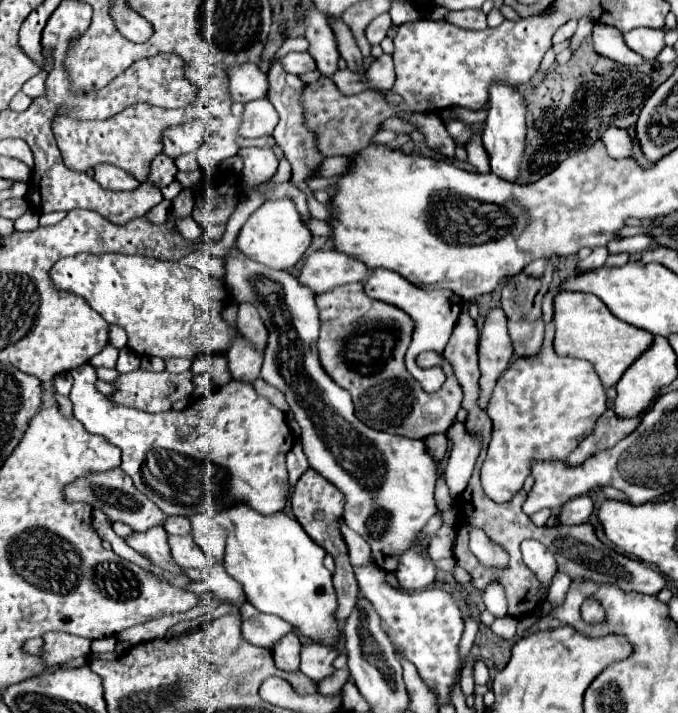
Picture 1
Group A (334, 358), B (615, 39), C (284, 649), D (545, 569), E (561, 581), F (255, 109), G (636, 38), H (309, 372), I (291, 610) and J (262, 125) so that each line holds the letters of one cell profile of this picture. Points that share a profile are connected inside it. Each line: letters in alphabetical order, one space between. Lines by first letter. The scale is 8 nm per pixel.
A
B
C
D
E
F J
G
H
I

